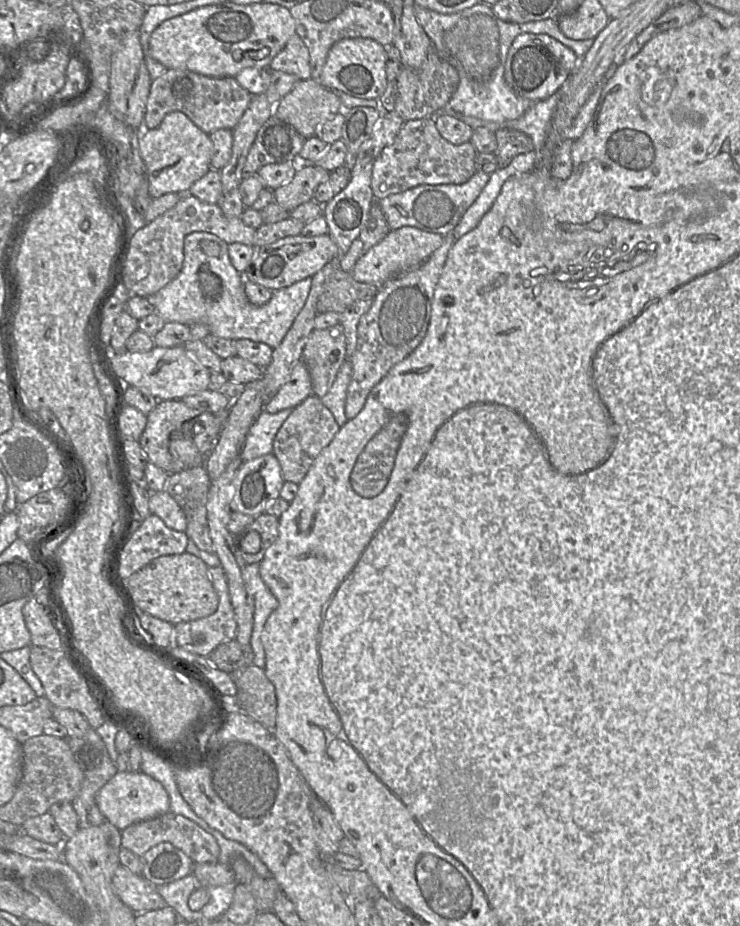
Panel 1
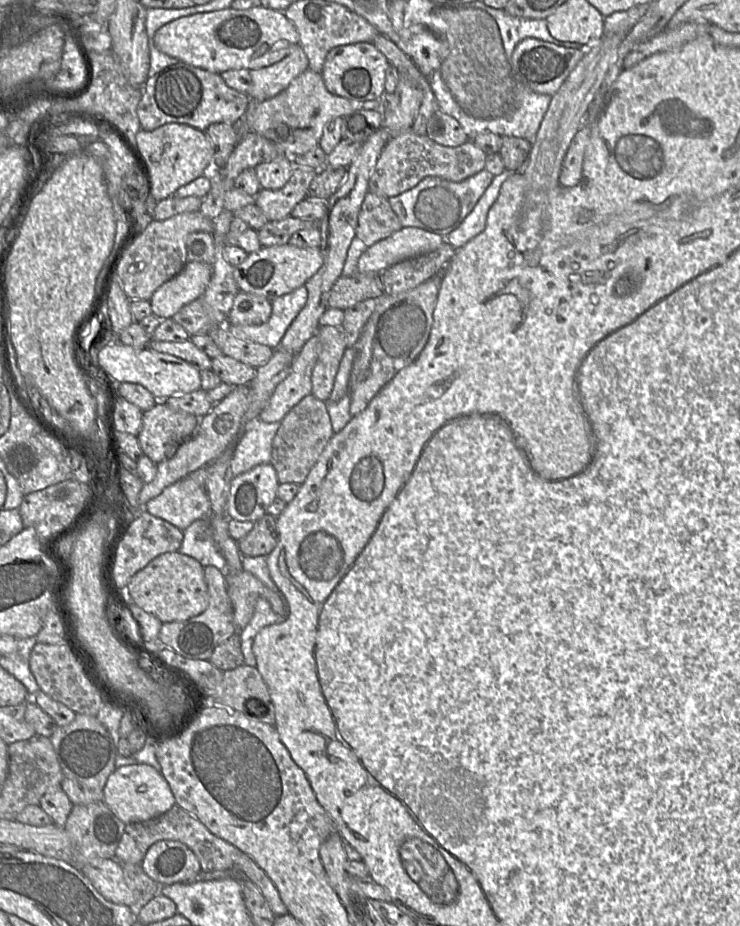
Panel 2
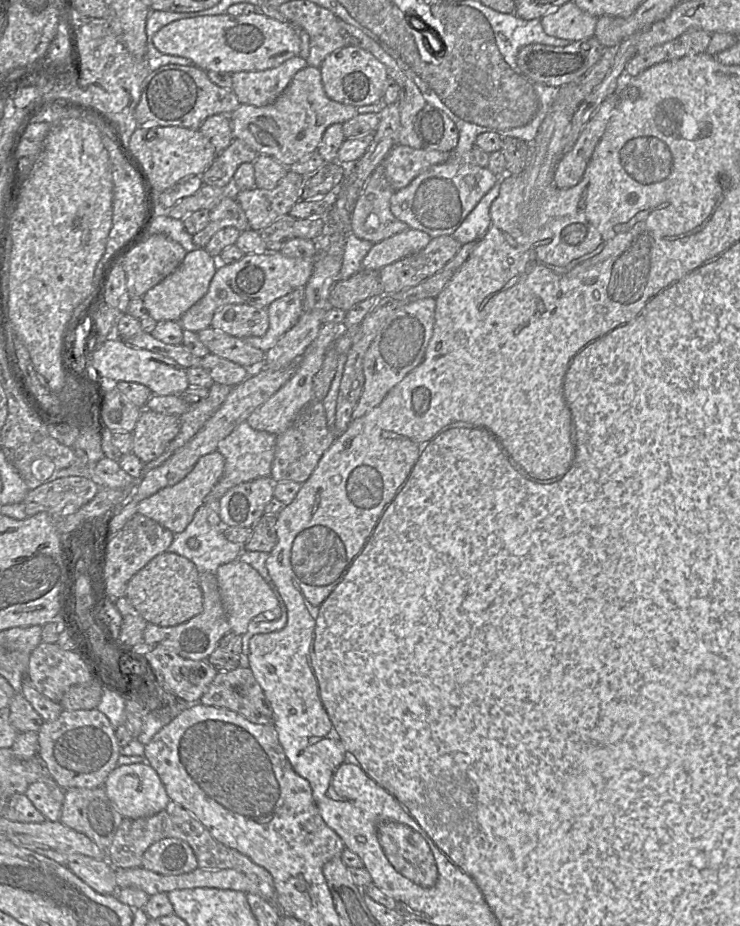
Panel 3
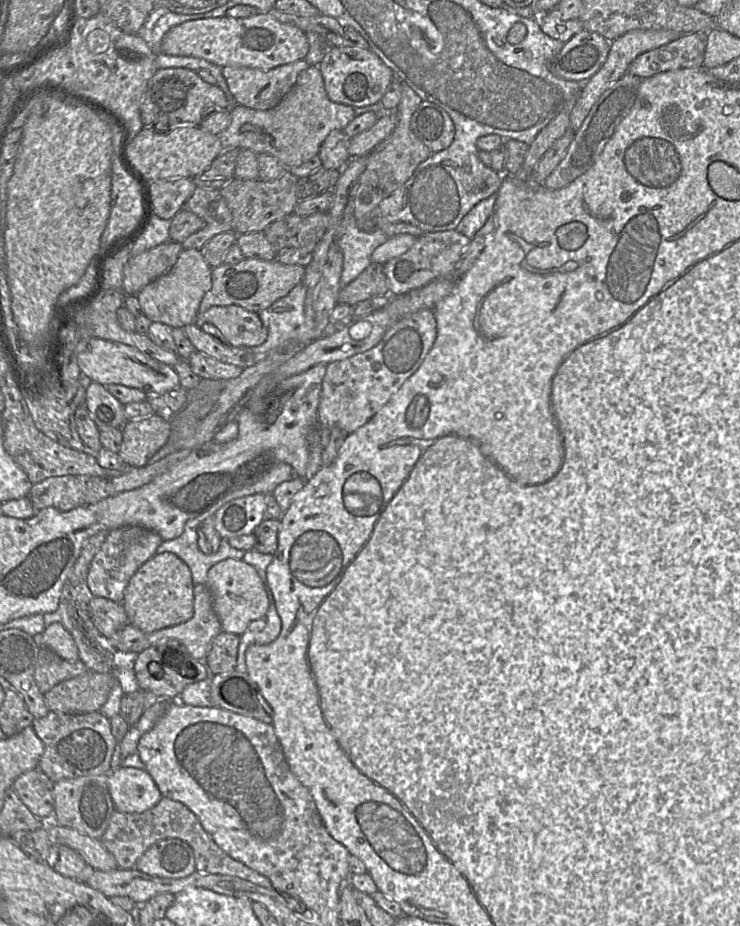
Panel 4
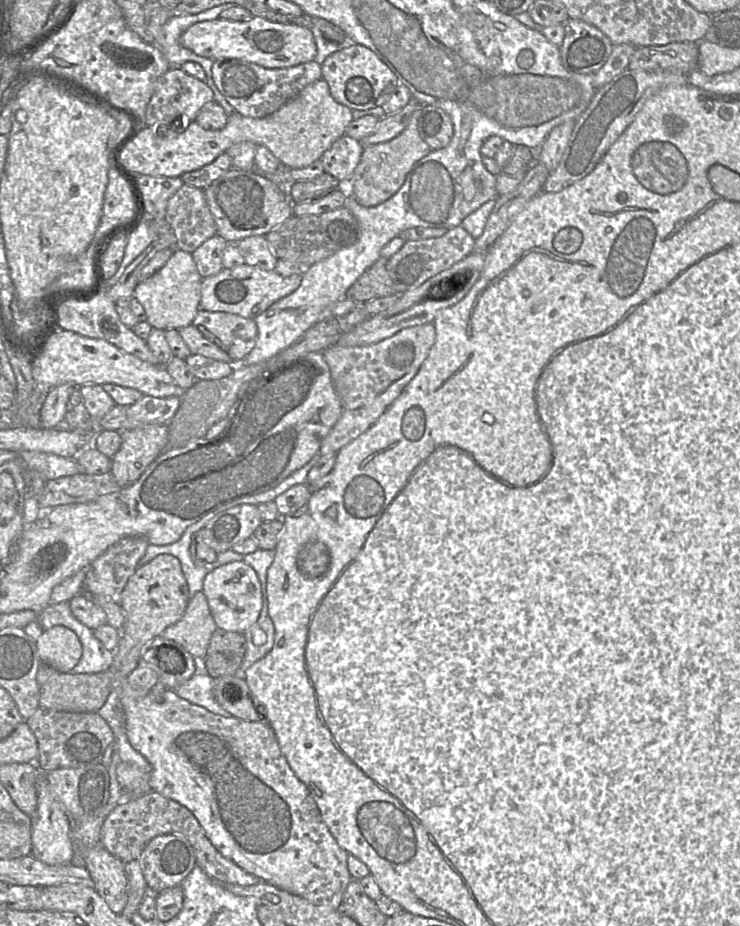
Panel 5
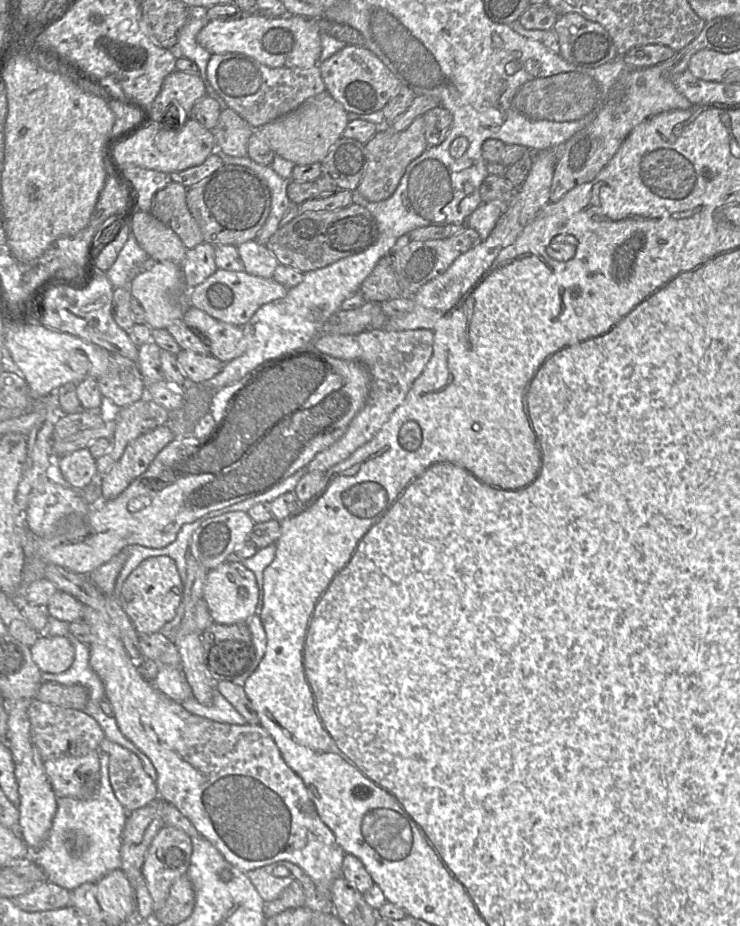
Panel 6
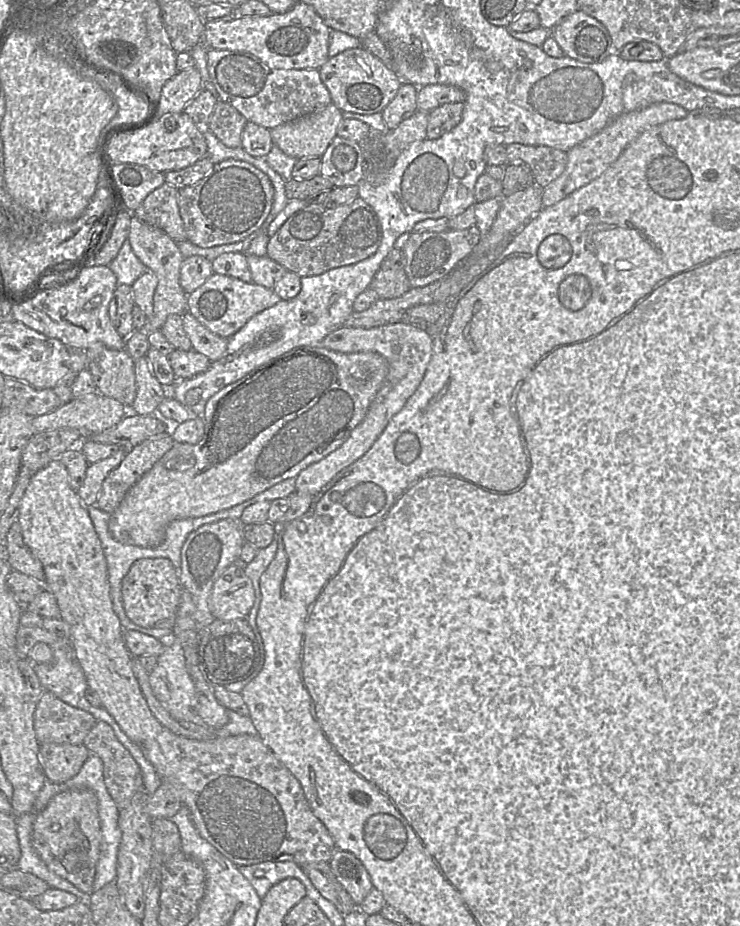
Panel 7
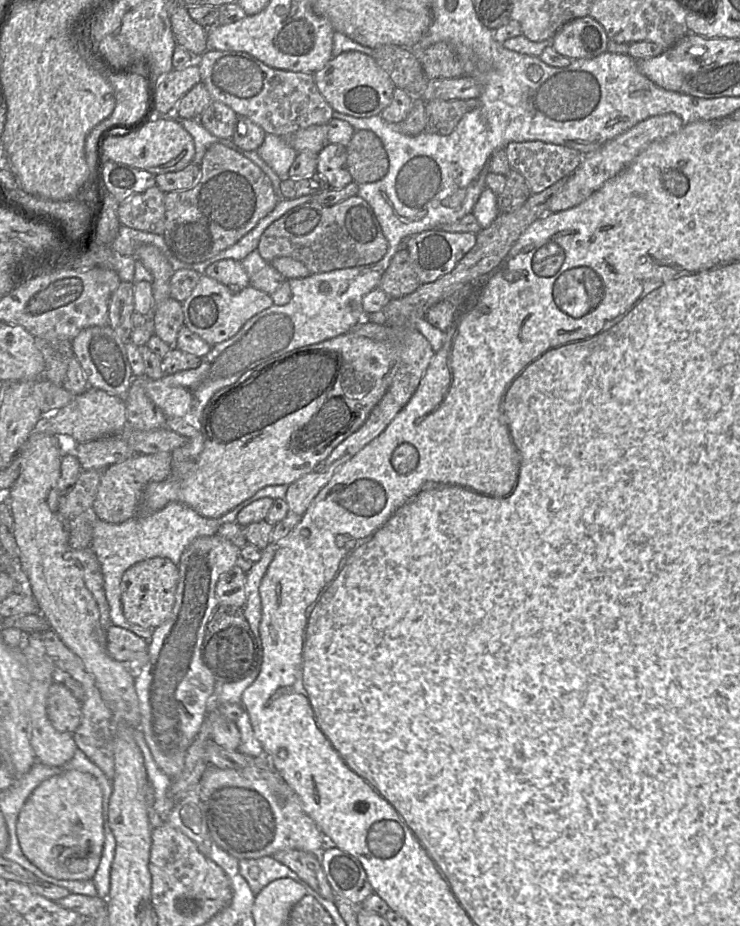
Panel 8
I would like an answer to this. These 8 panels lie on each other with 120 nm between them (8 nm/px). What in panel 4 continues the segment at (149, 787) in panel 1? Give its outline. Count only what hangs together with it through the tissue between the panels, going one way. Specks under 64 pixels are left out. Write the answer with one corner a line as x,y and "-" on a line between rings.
130,767
111,770
108,790
115,809
123,813
143,813
163,797
146,770

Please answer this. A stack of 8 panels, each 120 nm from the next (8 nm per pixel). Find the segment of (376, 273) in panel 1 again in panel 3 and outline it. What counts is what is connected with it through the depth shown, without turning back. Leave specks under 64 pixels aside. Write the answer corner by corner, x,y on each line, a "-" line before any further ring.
408,229
375,243
362,260
363,269
380,270
402,258
417,253
431,241
425,232

